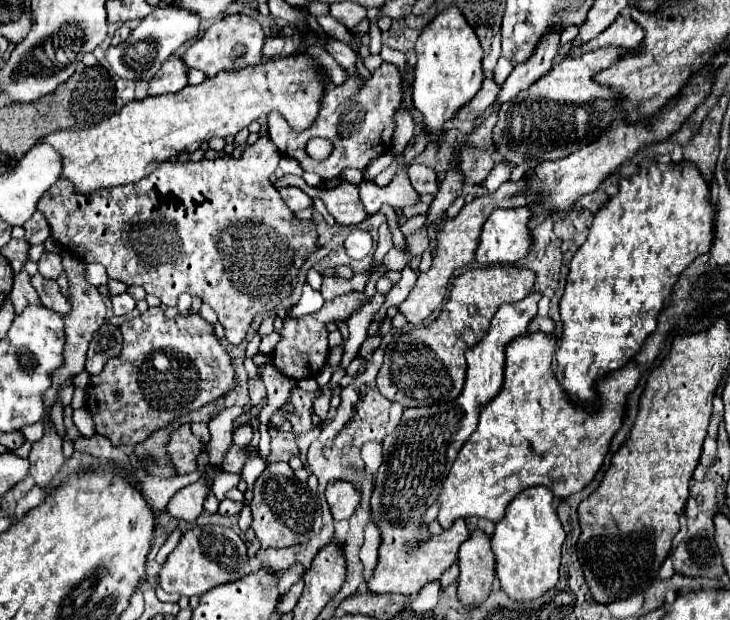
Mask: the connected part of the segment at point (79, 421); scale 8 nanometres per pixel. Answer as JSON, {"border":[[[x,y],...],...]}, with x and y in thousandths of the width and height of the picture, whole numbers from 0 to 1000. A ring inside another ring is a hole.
{"border":[[[103,660],[100,663],[100,682],[103,682],[103,689],[108,692],[108,698],[111,702],[116,702],[116,705],[125,705],[125,702],[130,702],[130,685],[127,685],[127,679],[125,679],[125,669],[116,663],[116,660]]]}

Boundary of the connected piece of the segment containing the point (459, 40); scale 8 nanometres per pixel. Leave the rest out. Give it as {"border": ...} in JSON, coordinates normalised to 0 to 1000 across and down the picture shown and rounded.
{"border":[[[612,11],[577,50],[568,85],[571,105],[566,124],[566,169],[582,192],[582,211],[596,218],[659,144],[662,76],[632,15]]]}

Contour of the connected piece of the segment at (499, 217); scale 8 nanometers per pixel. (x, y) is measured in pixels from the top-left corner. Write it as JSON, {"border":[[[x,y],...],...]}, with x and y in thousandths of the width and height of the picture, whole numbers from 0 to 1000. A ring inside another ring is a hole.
{"border":[[[678,337],[664,356],[651,405],[653,424],[705,424],[725,408],[725,337]]]}

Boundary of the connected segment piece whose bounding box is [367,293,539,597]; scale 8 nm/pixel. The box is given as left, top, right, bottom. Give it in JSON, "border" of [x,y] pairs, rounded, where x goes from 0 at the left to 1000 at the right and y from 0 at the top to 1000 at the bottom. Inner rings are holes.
{"border":[[[727,473],[716,485],[686,492],[662,550],[637,569],[640,611],[632,637],[618,650],[555,660],[547,685],[525,708],[525,747],[514,766],[508,798],[508,831],[522,860],[522,882],[519,908],[503,937],[505,956],[547,956],[566,963],[582,940],[601,934],[607,921],[623,908],[632,876],[642,866],[636,835],[623,839],[615,856],[607,856],[604,863],[590,863],[577,837],[585,818],[599,808],[629,724],[653,692],[656,663],[684,637],[689,624],[692,560],[714,537],[722,537],[725,518],[736,508],[736,489],[738,476]]]}

